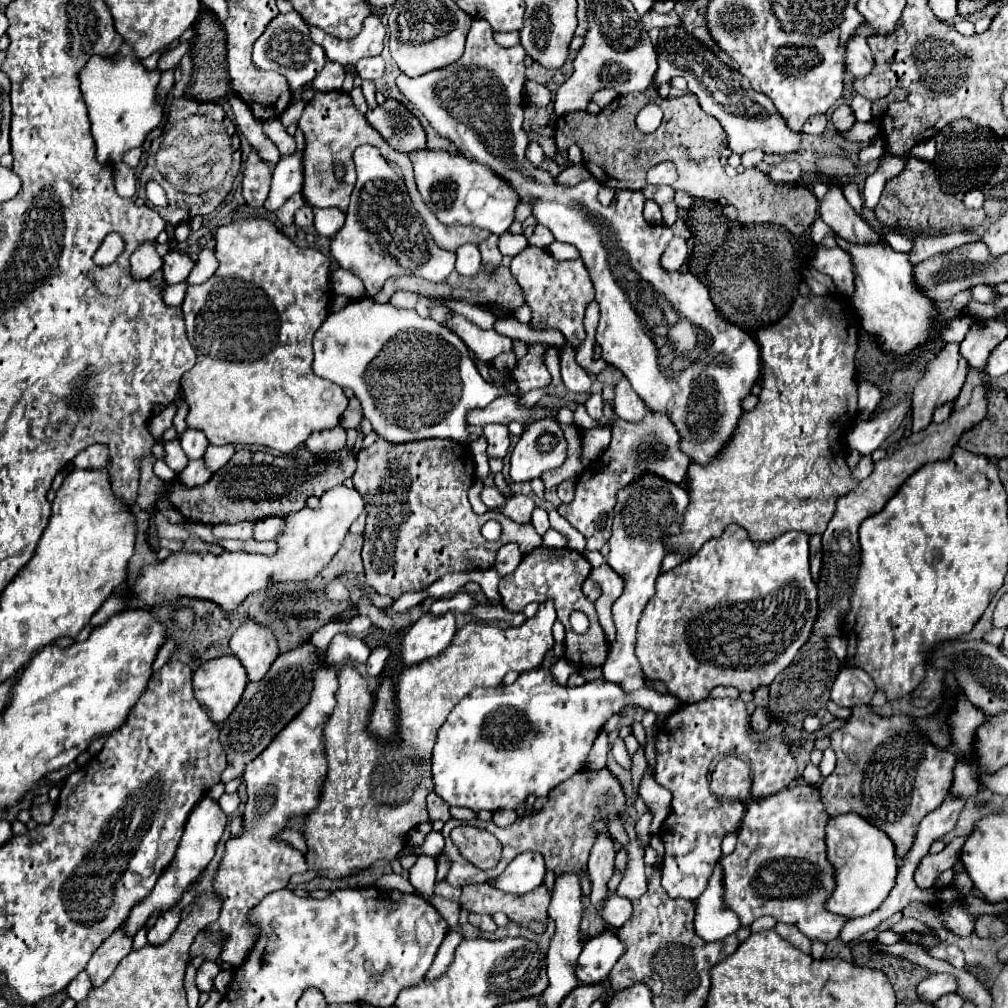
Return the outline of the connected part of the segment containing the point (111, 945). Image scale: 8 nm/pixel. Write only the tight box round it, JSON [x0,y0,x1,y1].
[84,931,132,987]

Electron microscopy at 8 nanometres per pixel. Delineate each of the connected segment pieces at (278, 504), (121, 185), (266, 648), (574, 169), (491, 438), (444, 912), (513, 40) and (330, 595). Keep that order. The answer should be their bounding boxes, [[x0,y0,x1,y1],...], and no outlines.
[[138,447,356,525],[114,163,136,197],[230,621,280,681],[558,163,590,185],[484,423,510,457],[430,897,460,931],[494,31,520,47],[324,579,348,603]]

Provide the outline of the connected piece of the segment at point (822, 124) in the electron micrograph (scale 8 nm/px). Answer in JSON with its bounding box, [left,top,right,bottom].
[803,115,828,134]

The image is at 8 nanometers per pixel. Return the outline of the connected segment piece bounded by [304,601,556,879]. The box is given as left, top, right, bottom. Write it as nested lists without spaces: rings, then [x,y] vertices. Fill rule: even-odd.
[[[544,601],[538,613],[526,619],[522,627],[498,629],[484,623],[468,623],[442,653],[410,669],[402,669],[396,683],[400,709],[398,735],[386,743],[366,731],[374,705],[374,695],[368,691],[366,679],[352,665],[340,669],[336,709],[324,729],[328,777],[322,787],[320,805],[306,817],[304,827],[310,869],[318,869],[328,879],[342,879],[368,869],[380,859],[392,861],[398,857],[408,833],[428,821],[426,795],[434,787],[430,779],[430,751],[438,727],[472,689],[498,687],[508,671],[524,673],[538,669],[554,645],[554,621],[554,603]]]

